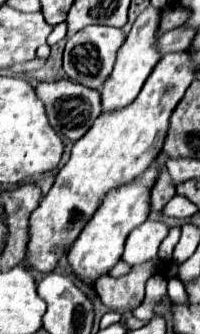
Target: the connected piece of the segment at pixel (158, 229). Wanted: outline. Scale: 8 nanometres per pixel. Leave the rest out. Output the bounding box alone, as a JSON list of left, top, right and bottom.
[121,220,169,266]

